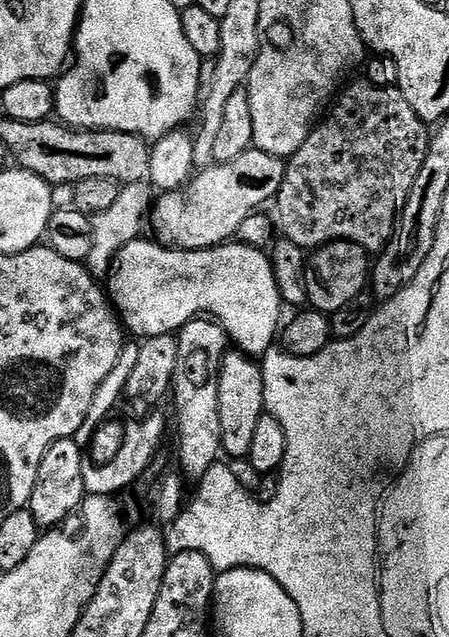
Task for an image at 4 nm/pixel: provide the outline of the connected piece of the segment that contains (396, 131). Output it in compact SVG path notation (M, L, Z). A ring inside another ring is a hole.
M361 80L361 82L354 83L353 86L347 86L345 85L339 91L338 97L331 103L327 113L313 125L306 144L302 144L302 148L298 148L298 152L294 152L292 157L287 159L282 188L274 199L277 214L275 217L278 219L278 226L283 237L288 238L295 246L301 246L306 252L315 252L320 247L327 246L329 242L357 242L363 250L369 252L383 250L396 231L396 220L400 217L400 209L406 204L406 196L410 196L410 188L414 188L414 180L418 180L418 168L422 168L422 160L426 160L430 137L429 127L410 108L410 104L406 104L400 89L396 86L376 87L367 80Z

